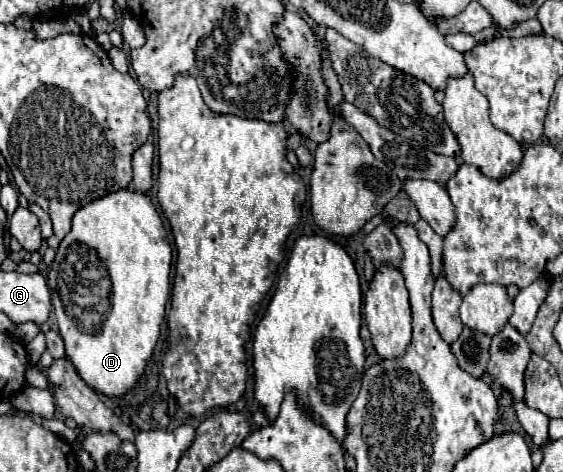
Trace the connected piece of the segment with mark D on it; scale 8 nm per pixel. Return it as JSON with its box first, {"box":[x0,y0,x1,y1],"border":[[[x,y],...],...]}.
{"box":[47,189,173,397],"border":[[[117,189],[87,203],[73,215],[73,227],[59,243],[57,255],[49,269],[47,285],[51,289],[51,303],[59,323],[59,333],[65,341],[67,357],[79,377],[95,391],[119,397],[141,377],[155,349],[161,321],[165,317],[171,257],[173,251],[165,225],[153,201],[145,193],[135,189]]]}

